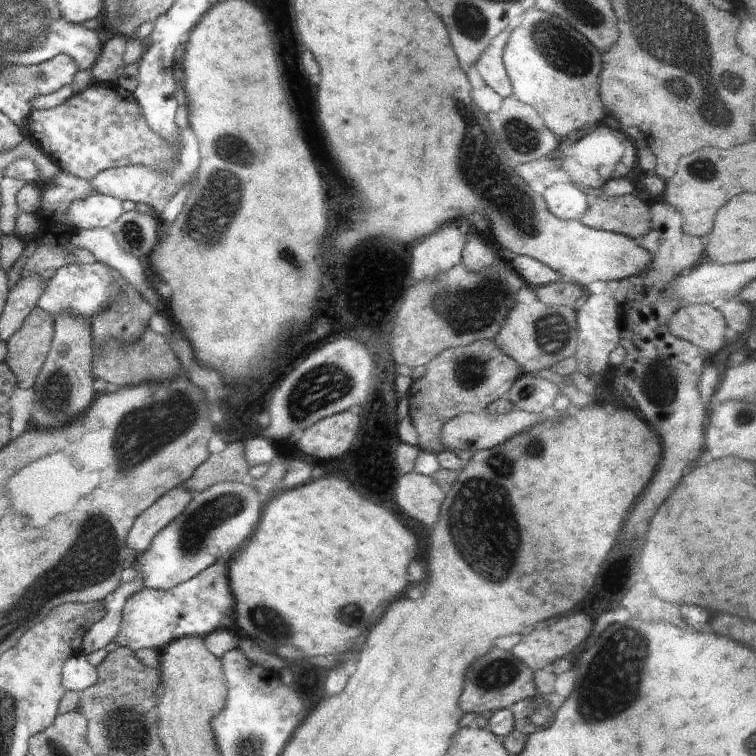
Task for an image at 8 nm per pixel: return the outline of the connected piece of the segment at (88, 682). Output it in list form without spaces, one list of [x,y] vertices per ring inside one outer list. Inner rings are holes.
[[[78,652],[64,663],[61,677],[62,686],[66,690],[72,690],[72,692],[76,690],[80,693],[97,683],[98,673],[96,668],[87,660],[87,657]]]

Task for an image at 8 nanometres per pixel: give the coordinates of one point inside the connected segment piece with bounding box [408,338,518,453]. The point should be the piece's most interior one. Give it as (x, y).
(465, 379)

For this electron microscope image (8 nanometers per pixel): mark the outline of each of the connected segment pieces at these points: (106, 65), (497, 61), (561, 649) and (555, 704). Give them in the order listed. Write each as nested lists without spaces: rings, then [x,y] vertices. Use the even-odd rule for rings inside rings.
[[[118,35],[105,37],[99,57],[91,68],[95,80],[114,82],[119,78],[126,41],[126,38]]]
[[[515,24],[504,29],[502,34],[496,35],[494,42],[480,54],[480,58],[476,62],[476,68],[478,68],[480,76],[484,78],[484,82],[496,94],[500,94],[502,98],[512,96],[512,86],[510,86],[510,80],[508,80],[504,64],[502,64],[502,50],[504,50],[504,46],[506,46],[506,42],[508,42]]]
[[[568,614],[548,628],[530,632],[510,652],[516,654],[529,669],[544,669],[573,653],[597,631],[592,628],[592,620],[586,614]]]
[[[558,693],[536,694],[533,697],[518,701],[510,710],[513,714],[514,728],[526,736],[552,726],[557,710],[565,701]]]

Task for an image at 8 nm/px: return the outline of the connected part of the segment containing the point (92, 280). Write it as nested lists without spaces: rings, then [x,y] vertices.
[[[101,262],[91,265],[69,264],[59,268],[48,280],[46,290],[39,296],[37,306],[49,312],[54,318],[61,310],[72,311],[75,315],[90,319],[103,310],[115,299],[118,286],[115,284],[114,272]]]

